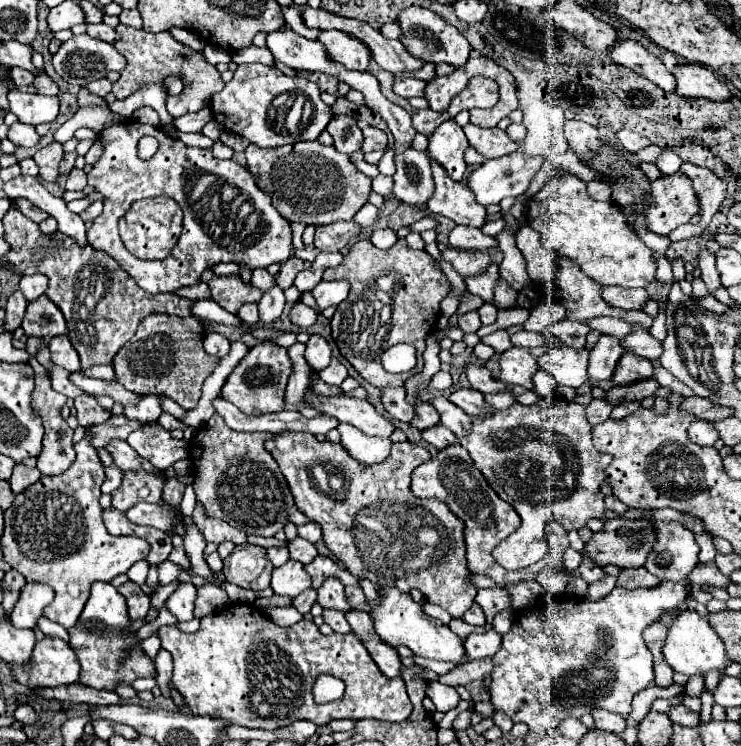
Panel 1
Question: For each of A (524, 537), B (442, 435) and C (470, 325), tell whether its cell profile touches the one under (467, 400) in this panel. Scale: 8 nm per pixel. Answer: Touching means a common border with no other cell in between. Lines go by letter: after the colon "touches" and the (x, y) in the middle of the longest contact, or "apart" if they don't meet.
A: touches (482, 416)
B: apart
C: apart

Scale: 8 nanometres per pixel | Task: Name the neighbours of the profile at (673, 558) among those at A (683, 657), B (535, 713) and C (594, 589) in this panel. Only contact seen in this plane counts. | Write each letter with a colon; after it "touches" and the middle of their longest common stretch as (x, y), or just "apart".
A: apart
B: touches (674, 580)
C: apart

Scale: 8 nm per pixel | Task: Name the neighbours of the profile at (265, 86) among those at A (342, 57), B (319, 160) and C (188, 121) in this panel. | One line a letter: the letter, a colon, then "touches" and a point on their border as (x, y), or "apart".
A: apart
B: touches (282, 144)
C: touches (211, 112)

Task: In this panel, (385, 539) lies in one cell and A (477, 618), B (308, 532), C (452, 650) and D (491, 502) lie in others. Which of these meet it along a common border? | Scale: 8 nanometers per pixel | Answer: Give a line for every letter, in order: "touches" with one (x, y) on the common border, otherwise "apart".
A: touches (467, 609)
B: touches (319, 526)
C: touches (396, 587)
D: touches (447, 506)

